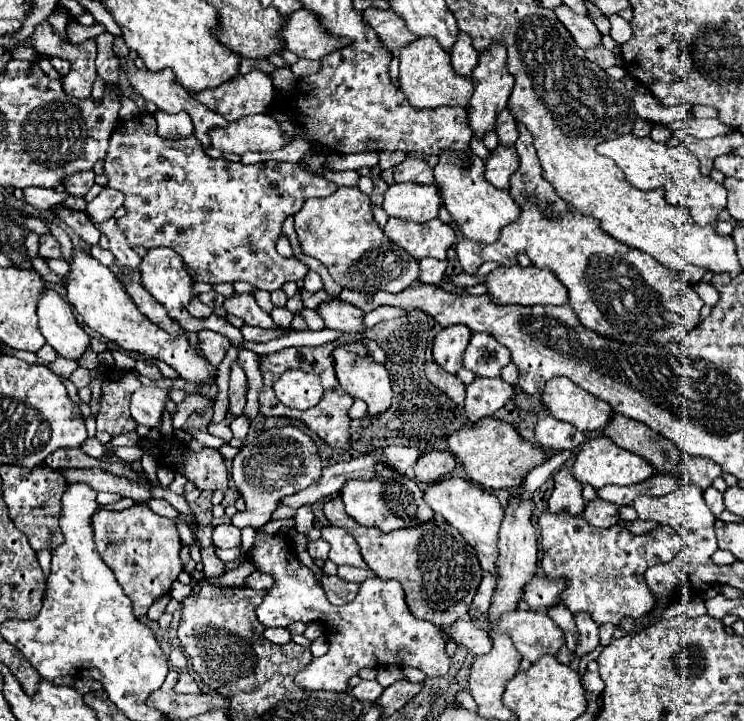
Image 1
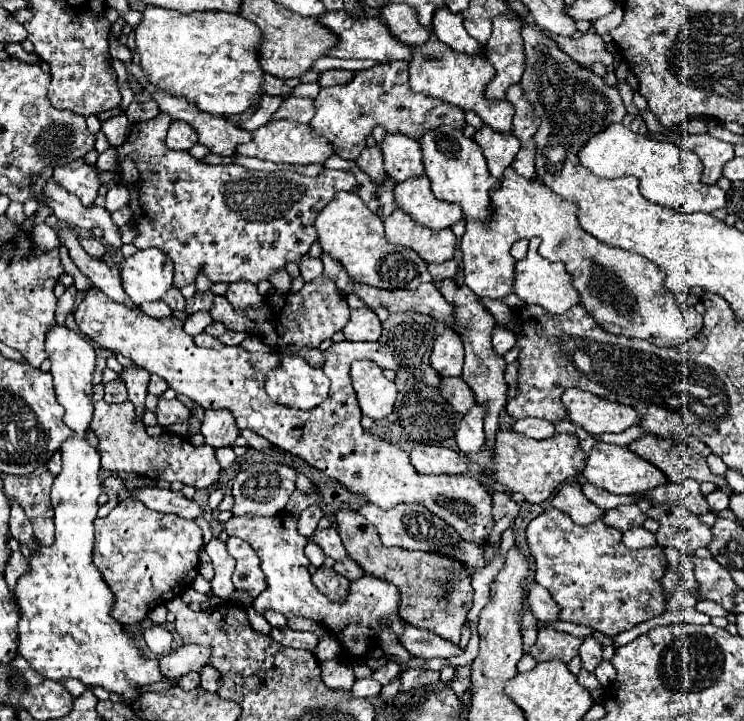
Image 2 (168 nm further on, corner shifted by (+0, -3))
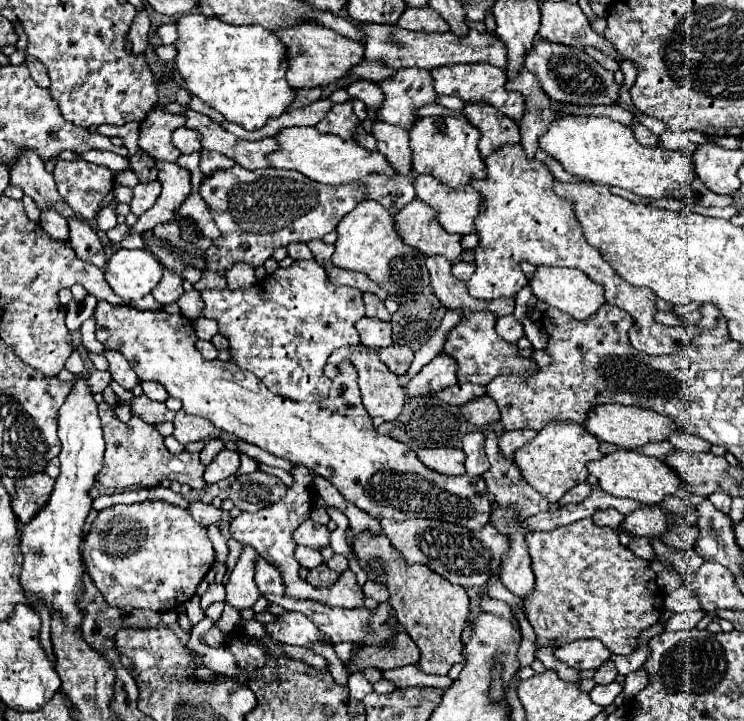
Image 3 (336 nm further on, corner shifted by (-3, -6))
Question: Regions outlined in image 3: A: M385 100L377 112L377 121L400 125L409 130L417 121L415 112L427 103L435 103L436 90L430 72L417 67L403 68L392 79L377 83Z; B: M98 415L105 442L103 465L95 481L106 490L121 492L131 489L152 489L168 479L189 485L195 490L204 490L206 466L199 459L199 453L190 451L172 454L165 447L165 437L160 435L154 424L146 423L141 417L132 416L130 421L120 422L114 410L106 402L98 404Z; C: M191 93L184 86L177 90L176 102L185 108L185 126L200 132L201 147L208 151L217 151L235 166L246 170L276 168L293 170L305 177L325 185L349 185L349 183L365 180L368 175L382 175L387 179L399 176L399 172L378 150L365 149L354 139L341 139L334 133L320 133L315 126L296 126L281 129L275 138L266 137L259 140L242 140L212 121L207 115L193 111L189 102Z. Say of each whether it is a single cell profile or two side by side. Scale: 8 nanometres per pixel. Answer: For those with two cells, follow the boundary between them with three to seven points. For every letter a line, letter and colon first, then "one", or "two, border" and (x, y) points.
A: one
B: one
C: two, border (275, 138), (278, 147), (267, 157), (271, 167)

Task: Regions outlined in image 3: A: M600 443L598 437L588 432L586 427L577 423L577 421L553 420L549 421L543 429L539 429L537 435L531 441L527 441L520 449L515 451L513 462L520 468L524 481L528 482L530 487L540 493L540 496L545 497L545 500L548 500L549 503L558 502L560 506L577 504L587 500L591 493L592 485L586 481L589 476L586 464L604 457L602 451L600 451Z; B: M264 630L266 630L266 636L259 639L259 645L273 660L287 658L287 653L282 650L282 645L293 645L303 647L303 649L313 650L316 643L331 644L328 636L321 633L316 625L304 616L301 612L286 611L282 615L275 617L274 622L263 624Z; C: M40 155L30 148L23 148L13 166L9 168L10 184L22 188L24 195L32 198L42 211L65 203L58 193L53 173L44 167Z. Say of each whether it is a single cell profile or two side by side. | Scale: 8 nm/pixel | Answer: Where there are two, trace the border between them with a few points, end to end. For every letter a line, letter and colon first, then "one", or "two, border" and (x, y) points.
A: two, border (585, 481), (572, 486), (558, 502)
B: one
C: one

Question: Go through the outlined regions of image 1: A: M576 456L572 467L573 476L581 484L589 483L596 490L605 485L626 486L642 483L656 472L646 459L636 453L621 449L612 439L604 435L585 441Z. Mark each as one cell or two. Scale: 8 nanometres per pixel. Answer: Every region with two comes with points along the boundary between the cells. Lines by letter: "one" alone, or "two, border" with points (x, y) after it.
A: one

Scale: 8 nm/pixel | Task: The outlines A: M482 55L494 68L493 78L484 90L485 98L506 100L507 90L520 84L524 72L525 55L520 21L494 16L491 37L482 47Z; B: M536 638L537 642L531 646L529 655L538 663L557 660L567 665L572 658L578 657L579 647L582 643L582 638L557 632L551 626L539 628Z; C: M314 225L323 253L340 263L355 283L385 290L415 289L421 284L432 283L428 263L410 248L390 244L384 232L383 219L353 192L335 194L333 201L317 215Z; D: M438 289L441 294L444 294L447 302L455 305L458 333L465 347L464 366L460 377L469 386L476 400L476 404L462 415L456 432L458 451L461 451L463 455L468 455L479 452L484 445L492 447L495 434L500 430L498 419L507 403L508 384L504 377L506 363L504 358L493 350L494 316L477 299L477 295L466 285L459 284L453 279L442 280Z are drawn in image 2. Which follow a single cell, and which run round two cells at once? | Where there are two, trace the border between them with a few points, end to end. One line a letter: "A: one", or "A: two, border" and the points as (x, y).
A: one
B: one
C: one
D: two, border (476, 403), (485, 406), (483, 418), (485, 444)

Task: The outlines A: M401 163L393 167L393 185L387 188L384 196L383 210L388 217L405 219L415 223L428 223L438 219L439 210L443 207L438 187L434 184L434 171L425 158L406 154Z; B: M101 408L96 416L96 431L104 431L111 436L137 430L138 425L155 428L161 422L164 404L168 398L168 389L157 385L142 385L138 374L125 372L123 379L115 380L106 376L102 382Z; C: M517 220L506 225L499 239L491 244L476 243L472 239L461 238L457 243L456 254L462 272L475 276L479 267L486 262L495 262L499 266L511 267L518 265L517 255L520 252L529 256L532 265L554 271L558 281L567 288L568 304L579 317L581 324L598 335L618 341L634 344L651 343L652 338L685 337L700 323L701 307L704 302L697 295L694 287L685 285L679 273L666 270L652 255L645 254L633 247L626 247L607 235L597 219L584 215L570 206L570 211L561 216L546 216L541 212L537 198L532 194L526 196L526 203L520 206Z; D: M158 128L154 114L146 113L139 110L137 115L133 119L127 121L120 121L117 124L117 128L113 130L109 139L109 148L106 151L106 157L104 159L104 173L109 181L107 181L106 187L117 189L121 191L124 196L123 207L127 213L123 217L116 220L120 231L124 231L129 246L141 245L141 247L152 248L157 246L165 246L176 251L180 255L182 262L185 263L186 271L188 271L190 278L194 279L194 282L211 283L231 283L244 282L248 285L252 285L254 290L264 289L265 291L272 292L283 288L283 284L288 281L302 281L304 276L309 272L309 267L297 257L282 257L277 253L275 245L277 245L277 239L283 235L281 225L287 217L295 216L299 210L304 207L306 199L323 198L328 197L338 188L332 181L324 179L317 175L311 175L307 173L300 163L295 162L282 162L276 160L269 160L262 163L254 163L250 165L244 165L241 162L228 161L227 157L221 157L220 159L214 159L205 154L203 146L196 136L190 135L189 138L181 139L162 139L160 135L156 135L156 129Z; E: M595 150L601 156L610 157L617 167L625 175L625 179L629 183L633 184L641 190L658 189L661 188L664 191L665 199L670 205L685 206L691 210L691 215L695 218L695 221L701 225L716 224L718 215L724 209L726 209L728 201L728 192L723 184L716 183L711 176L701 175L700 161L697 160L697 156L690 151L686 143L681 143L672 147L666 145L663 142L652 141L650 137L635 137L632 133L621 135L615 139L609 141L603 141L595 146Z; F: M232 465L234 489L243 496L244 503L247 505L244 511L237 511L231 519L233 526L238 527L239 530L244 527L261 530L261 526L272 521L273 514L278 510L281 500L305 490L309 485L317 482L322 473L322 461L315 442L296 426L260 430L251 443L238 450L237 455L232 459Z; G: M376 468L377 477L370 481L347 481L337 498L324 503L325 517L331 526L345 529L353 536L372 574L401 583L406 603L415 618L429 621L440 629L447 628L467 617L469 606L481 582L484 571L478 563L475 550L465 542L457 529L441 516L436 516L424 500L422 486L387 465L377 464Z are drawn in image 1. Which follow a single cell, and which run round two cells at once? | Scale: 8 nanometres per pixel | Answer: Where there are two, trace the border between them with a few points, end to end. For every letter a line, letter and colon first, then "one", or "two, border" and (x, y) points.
A: two, border (394, 183), (410, 181), (433, 184)
B: two, border (141, 385), (129, 398), (129, 414), (138, 424)
C: one
D: one
E: one
F: one
G: two, border (339, 495), (344, 509), (360, 524), (375, 526), (386, 533), (416, 526), (436, 517)

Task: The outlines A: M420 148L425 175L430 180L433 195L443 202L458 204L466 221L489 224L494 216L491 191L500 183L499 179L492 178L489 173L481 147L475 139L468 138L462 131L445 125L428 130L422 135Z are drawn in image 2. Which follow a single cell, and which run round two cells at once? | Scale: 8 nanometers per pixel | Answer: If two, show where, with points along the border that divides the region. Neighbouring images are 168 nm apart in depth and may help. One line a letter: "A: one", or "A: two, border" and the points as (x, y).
A: one

